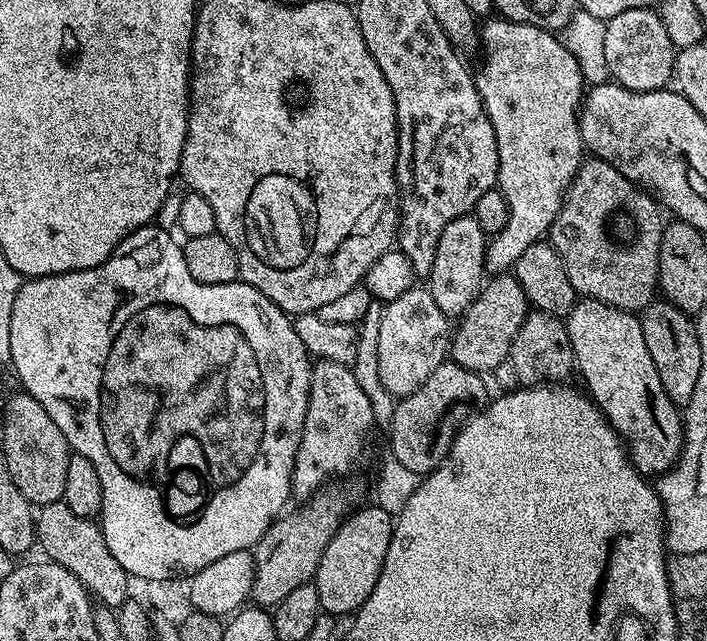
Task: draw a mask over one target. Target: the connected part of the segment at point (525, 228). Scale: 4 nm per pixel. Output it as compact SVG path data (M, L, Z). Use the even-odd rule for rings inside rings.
M492 18L478 32L478 44L484 47L484 61L475 73L476 89L484 100L484 109L494 126L498 146L498 190L506 198L508 221L498 235L488 240L484 267L489 273L504 274L515 269L526 246L541 243L549 235L552 223L564 205L568 188L586 156L580 133L580 109L586 95L586 81L579 62L559 35L538 26L513 20Z

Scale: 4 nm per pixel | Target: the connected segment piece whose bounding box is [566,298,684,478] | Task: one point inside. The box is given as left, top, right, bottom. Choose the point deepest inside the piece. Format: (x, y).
(608, 350)

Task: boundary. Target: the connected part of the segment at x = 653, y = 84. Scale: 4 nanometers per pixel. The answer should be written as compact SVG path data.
M652 8L623 9L605 23L604 36L606 66L615 83L635 92L659 92L673 83L677 49L666 35L659 11Z

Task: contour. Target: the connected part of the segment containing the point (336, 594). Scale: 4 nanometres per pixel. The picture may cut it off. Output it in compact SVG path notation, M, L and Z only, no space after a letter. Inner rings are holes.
M375 506L358 508L340 525L334 538L330 538L330 546L326 546L314 577L321 609L337 618L354 614L366 598L370 598L378 582L382 562L386 562L386 550L390 550L393 516Z

